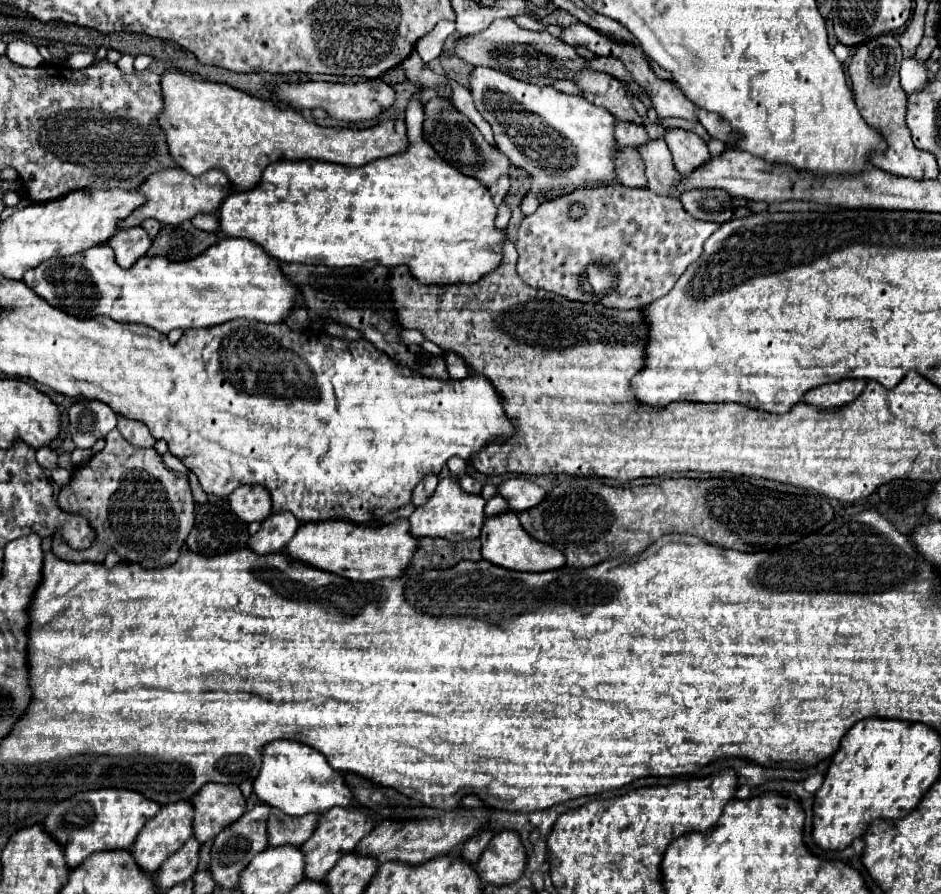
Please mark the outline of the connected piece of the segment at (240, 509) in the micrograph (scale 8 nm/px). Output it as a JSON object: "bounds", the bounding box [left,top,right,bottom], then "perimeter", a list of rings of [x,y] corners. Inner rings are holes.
{"bounds":[228,485,272,523],"perimeter":[[[242,485],[228,499],[232,511],[246,523],[262,523],[272,515],[272,499],[264,485]]]}

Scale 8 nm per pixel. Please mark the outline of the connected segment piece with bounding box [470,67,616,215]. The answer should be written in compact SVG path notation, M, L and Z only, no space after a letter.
M476 67L470 75L470 91L474 97L474 105L480 111L480 115L492 125L496 145L504 155L510 157L512 165L526 169L532 175L532 185L520 205L524 215L530 215L538 207L538 195L552 187L564 187L564 185L582 185L584 181L606 181L614 183L614 151L616 151L616 139L612 131L614 115L610 115L606 109L592 105L584 101L580 95L568 95L562 91L556 91L550 87L538 87L532 83L518 81L502 71L488 69L488 67Z

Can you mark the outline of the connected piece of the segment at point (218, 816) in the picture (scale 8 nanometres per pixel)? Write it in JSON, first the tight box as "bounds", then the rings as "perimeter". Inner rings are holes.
{"bounds":[192,783,246,843],"perimeter":[[[208,783],[208,787],[202,787],[198,795],[192,797],[192,803],[196,803],[194,837],[202,839],[202,843],[228,829],[240,819],[246,807],[240,787],[232,783]]]}

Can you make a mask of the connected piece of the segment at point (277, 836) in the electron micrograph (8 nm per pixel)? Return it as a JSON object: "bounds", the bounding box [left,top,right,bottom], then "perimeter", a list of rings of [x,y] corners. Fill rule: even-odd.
{"bounds":[268,809,320,847],"perimeter":[[[272,809],[272,819],[268,823],[270,829],[270,847],[280,847],[284,843],[302,845],[316,831],[320,815],[304,815],[300,819],[292,815],[284,815],[282,811]]]}

